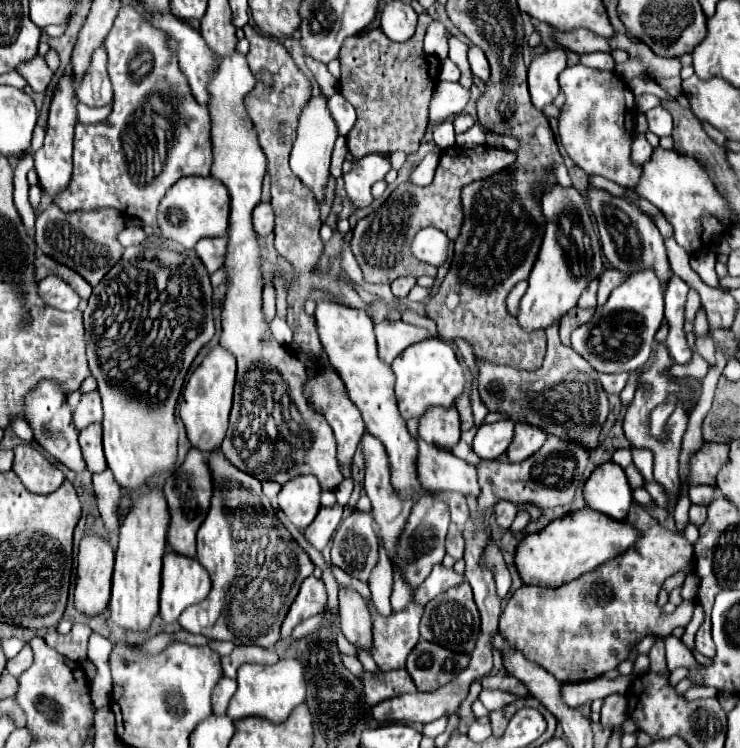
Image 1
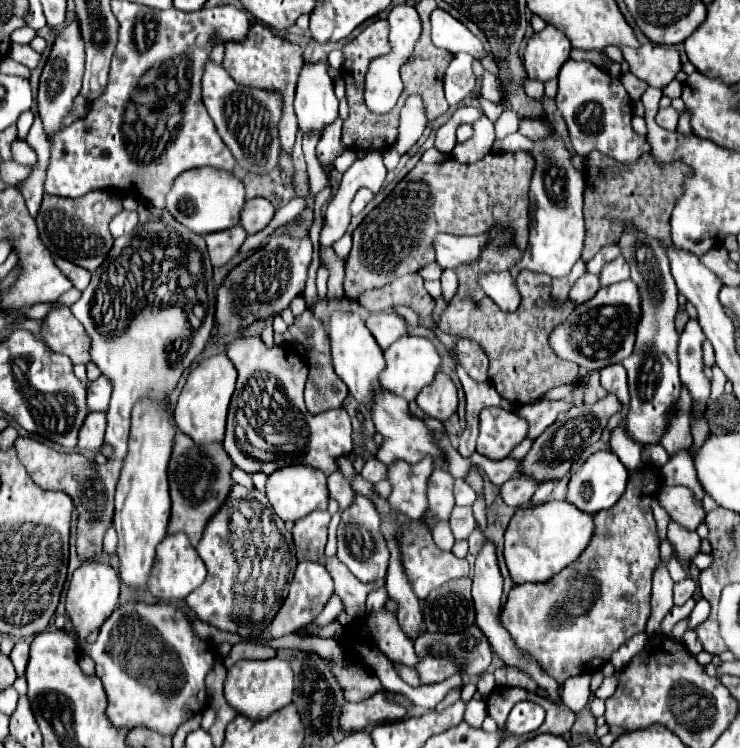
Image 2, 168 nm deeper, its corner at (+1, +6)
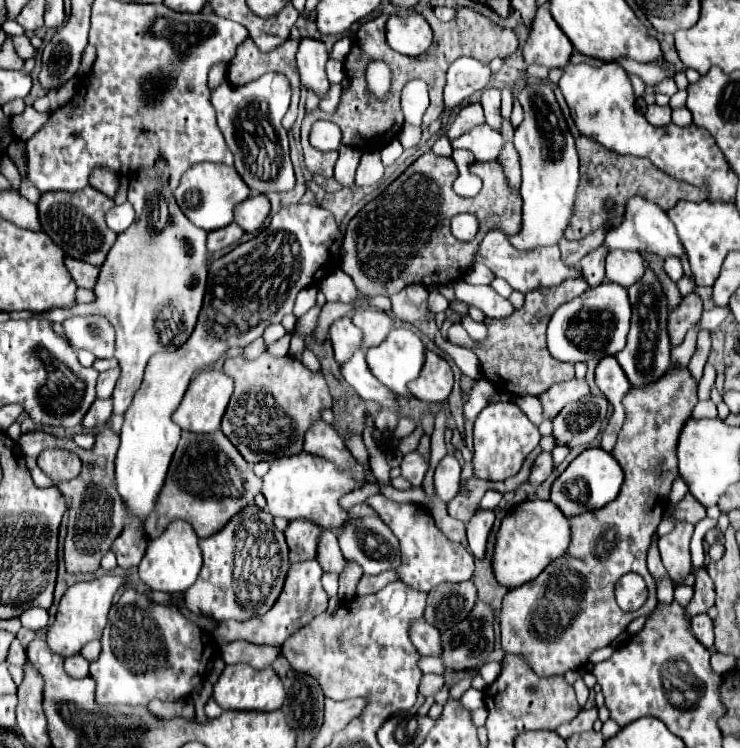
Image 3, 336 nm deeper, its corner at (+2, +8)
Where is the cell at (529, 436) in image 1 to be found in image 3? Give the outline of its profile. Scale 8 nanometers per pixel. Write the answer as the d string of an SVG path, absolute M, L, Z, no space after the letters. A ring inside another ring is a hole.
M570 380L570 382L562 382L562 384L554 384L552 388L548 388L544 394L538 396L538 400L542 402L542 416L544 420L552 420L566 404L580 400L584 396L588 396L588 384L586 380Z

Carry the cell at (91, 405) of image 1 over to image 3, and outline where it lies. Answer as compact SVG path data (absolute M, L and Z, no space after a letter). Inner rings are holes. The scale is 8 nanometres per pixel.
M114 368L114 370L106 370L98 376L98 384L96 384L96 396L98 398L110 398L112 396L112 390L114 390L114 384L120 376L120 370Z

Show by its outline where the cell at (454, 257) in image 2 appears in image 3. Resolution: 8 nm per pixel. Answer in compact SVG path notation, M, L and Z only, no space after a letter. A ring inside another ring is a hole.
M490 230L484 236L484 240L480 242L480 246L474 254L474 262L486 264L498 278L504 278L514 290L518 290L522 294L534 290L534 288L540 288L540 286L556 286L556 284L564 282L566 278L580 278L578 270L564 266L564 262L560 260L558 246L534 248L530 252L520 252L508 242L508 236L502 234L502 230Z

